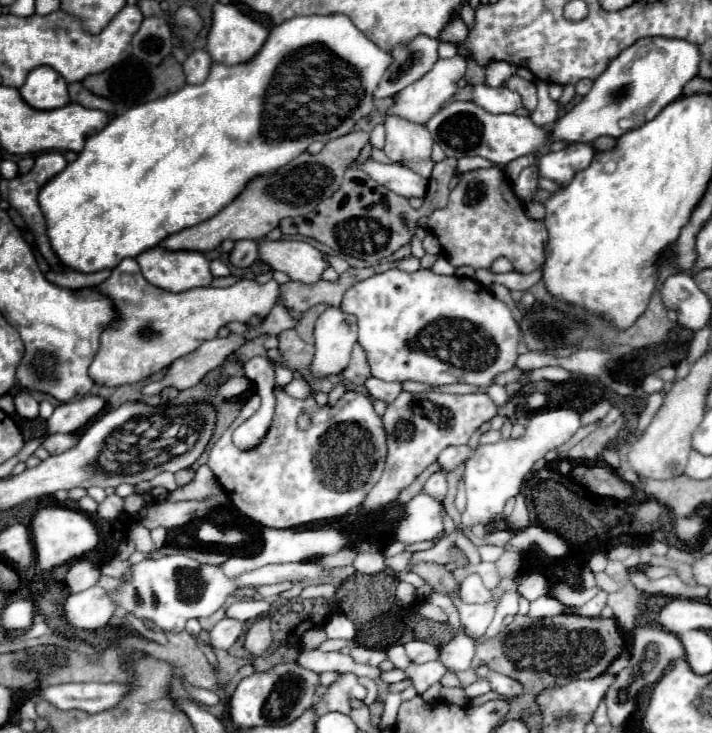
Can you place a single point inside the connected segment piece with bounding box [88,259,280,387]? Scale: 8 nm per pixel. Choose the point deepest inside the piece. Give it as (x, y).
(153, 327)

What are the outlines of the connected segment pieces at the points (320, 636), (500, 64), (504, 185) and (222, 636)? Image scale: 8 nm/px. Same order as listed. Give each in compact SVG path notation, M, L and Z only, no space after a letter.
M314 627L314 631L306 633L306 637L302 641L302 647L304 649L318 649L320 643L326 641L326 633L324 631L318 631L318 629L322 629L322 627Z
M494 61L486 67L486 85L490 87L500 87L504 81L508 81L516 73L516 65L506 63L506 61Z
M496 165L460 173L458 185L450 191L448 205L428 217L426 229L440 241L444 257L454 267L470 265L474 269L488 269L494 259L504 255L516 271L532 273L546 259L548 231L544 221L534 221L526 215L522 201L512 191L510 179Z
M222 619L218 621L212 631L210 631L210 639L208 643L214 647L214 649L228 649L236 639L238 635L242 633L242 621L236 621L236 619Z

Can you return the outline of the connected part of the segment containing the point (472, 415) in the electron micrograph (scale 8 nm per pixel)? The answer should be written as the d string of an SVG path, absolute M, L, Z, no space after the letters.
M402 391L382 415L388 433L386 469L380 481L372 487L362 503L362 511L374 513L394 503L402 489L406 489L428 465L432 465L440 451L450 445L464 445L472 433L496 415L496 405L488 395L450 395L450 393L406 393Z

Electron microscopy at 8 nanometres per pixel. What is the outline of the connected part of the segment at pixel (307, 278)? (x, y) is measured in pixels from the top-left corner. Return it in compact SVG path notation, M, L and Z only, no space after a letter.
M258 239L258 259L300 283L316 283L328 267L322 253L306 241Z

